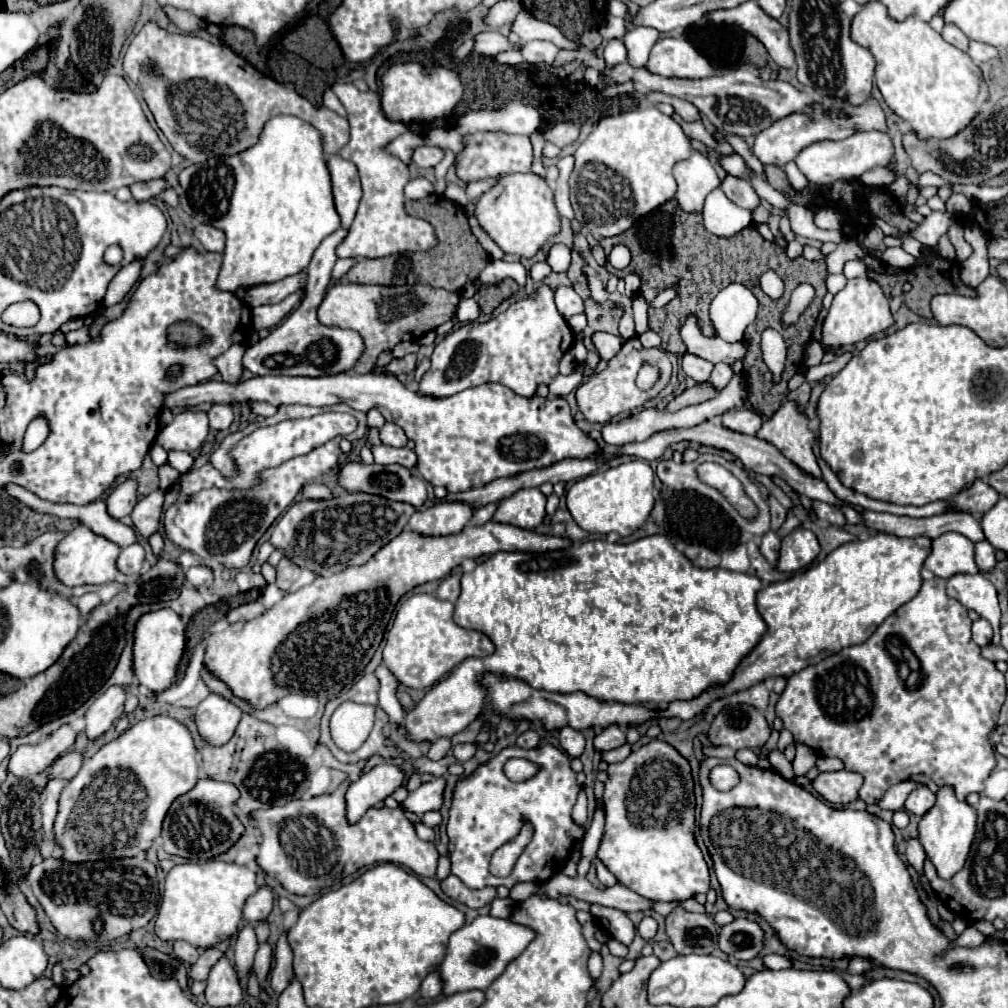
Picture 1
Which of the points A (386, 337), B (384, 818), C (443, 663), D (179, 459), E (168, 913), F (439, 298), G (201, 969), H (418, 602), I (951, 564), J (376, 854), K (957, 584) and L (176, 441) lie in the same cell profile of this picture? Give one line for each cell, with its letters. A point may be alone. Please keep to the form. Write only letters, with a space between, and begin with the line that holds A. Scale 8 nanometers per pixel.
A F
B J
C H
D
E
G
I
K
L

